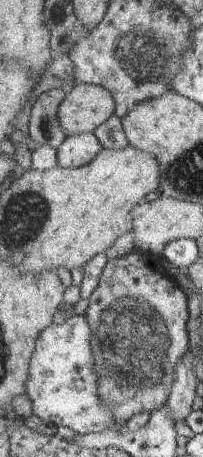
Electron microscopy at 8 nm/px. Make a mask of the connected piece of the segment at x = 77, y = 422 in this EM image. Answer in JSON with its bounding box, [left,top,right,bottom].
[27,314,126,434]

